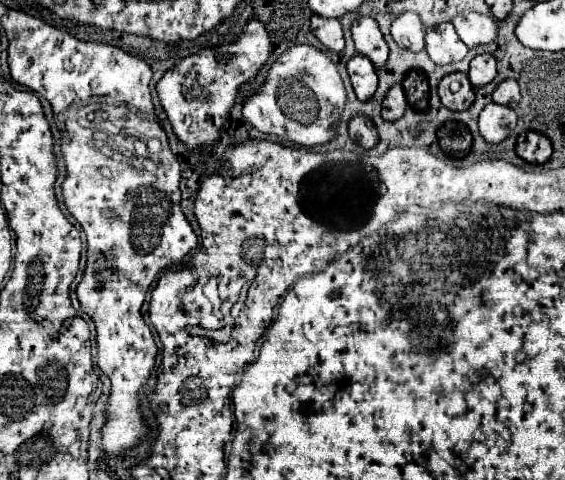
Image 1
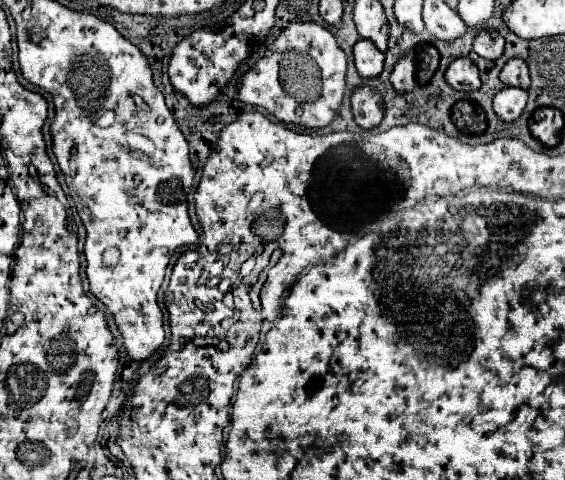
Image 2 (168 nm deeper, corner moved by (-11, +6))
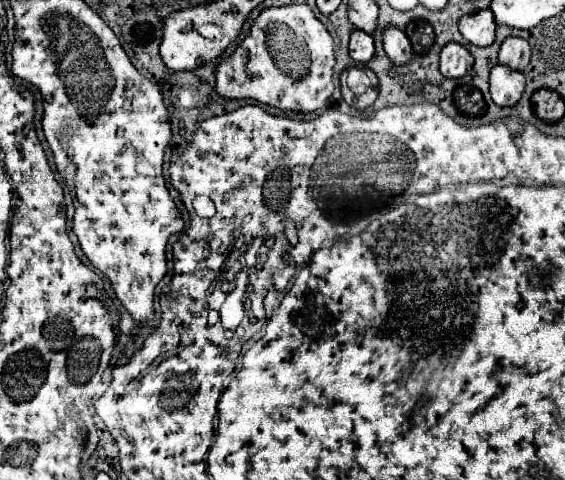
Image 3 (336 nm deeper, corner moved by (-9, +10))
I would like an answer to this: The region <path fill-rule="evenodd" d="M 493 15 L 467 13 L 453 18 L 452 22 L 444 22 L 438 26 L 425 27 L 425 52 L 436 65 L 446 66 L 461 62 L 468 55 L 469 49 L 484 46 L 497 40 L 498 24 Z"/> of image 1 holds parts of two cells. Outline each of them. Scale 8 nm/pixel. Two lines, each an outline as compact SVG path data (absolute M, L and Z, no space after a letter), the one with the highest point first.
M467 13L453 18L451 24L456 34L469 49L484 46L497 40L498 24L493 15Z
M450 22L441 23L438 26L425 27L425 52L428 53L429 59L436 65L446 66L456 62L461 62L468 55L469 48L460 40L456 29Z

